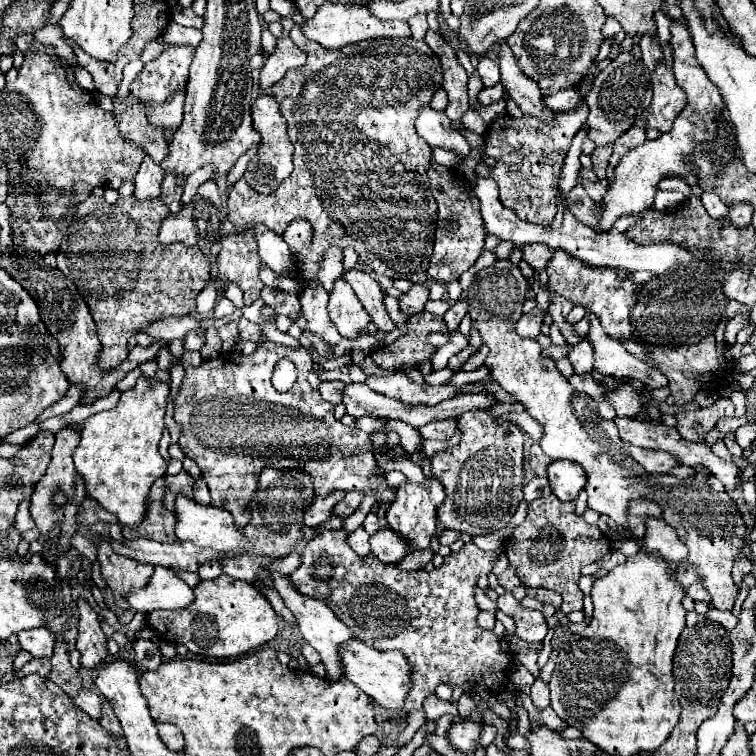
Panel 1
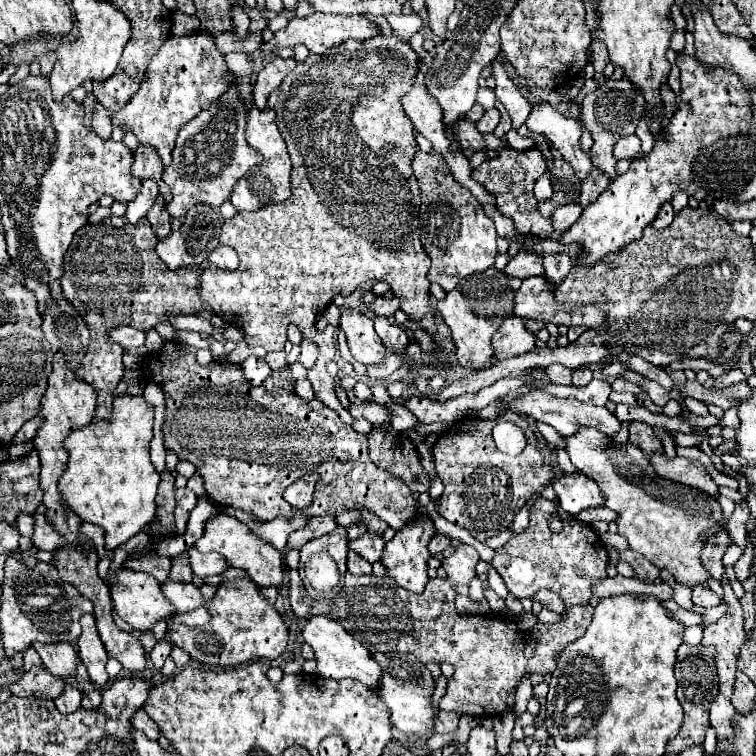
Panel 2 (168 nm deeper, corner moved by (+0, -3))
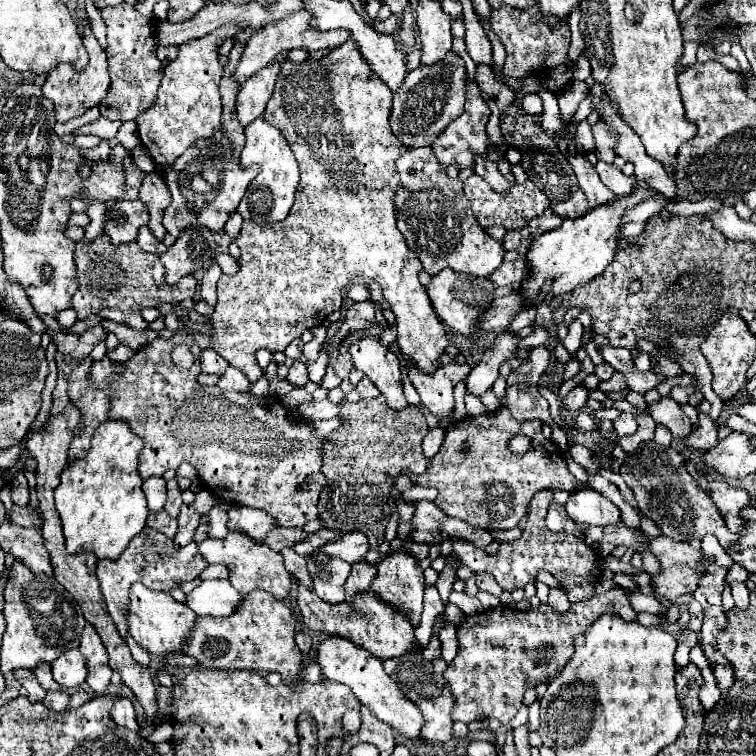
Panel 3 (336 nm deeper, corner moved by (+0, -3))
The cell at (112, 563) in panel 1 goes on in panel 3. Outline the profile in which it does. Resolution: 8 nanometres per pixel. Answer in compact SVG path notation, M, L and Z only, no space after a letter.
M136 582L130 588L130 604L128 604L128 626L130 636L150 654L164 660L172 652L182 652L182 648L188 644L192 626L196 626L196 614L186 604L176 602L166 592L156 592L140 582Z

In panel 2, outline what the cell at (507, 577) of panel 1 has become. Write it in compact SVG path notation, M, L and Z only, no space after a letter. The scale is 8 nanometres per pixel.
M488 570L488 584L490 584L490 588L498 594L498 596L502 596L502 598L506 598L508 596L508 588L504 586L504 580L496 574L496 570Z

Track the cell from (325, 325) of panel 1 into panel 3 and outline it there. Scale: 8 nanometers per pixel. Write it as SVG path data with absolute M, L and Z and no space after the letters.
M296 360L296 362L292 364L286 380L288 380L290 384L294 384L294 386L304 386L304 384L308 382L308 368L306 368L300 360Z

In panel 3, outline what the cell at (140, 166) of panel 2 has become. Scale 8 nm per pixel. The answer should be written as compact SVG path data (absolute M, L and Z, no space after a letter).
M152 172L144 178L144 184L140 188L138 198L146 204L146 210L150 214L148 228L152 230L156 240L164 240L166 230L162 226L162 216L170 204L170 192L168 192L168 188L166 188L166 184L158 172Z

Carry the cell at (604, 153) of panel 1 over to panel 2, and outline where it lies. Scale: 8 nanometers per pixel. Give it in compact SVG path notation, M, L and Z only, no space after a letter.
M592 170L588 174L588 178L582 182L582 192L580 192L580 198L578 198L578 204L582 206L588 206L592 202L596 202L596 198L600 196L600 192L608 186L608 178L604 176L604 172L600 170Z

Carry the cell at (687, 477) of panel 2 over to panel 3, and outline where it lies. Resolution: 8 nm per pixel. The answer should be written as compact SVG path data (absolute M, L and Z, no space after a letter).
M704 470L704 474L700 474L700 476L710 482L710 486L712 486L712 496L710 498L718 506L722 518L726 520L726 526L732 532L740 532L740 526L744 526L744 522L746 522L740 516L740 512L742 512L742 508L752 506L748 492L740 490L740 488L732 488L726 482L718 482L716 476L708 470Z

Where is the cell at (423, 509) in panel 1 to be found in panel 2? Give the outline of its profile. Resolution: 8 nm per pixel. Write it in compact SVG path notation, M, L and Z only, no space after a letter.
M420 514L420 518L416 518L416 522L412 522L412 526L404 526L404 530L398 530L394 534L394 538L390 542L386 542L384 546L384 554L382 554L382 564L386 566L388 570L388 576L396 580L398 586L406 588L406 590L412 590L416 594L420 594L426 586L426 582L430 580L426 570L426 562L430 558L430 552L428 552L428 542L430 538L436 534L436 528L434 528L434 522L432 518L426 514Z

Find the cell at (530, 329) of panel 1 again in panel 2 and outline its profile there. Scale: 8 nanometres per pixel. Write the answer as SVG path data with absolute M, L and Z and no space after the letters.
M506 318L500 330L494 334L492 344L496 348L496 358L510 358L534 350L536 336L524 326L522 318Z

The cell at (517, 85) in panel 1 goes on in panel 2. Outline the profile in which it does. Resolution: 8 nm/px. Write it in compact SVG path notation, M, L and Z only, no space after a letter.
M540 100L540 102L532 102L532 112L526 120L526 126L530 132L540 132L546 138L550 138L552 146L574 168L580 180L588 176L588 172L592 170L592 162L590 156L580 150L578 140L582 136L582 124L578 120L562 116L548 102Z

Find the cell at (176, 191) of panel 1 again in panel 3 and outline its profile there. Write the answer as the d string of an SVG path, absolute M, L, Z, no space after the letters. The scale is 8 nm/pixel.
M142 226L142 228L140 228L136 242L138 242L138 244L140 244L140 248L142 248L142 250L146 250L146 252L162 254L162 252L166 250L166 246L164 246L162 242L156 242L156 238L152 236L152 232L150 232L150 228L148 228L148 226Z

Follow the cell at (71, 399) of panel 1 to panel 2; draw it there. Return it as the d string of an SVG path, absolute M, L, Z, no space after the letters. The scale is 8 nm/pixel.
M32 418L28 420L22 430L18 432L18 436L14 438L14 442L26 442L26 440L32 440L36 436L36 426L40 426L40 418Z

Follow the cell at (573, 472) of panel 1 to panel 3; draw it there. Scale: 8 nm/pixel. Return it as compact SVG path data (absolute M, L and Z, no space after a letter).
M582 488L576 494L570 494L566 502L566 512L574 522L588 526L608 526L620 522L620 510L592 488Z

